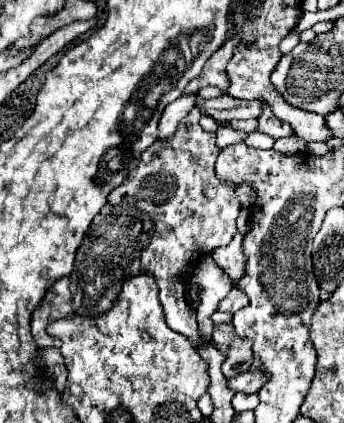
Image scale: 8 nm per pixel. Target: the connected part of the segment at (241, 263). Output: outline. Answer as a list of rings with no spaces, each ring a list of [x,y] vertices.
[[[235,234],[233,240],[223,246],[217,248],[213,252],[213,260],[229,274],[229,278],[233,282],[239,282],[245,276],[245,254],[243,254],[243,236]]]

